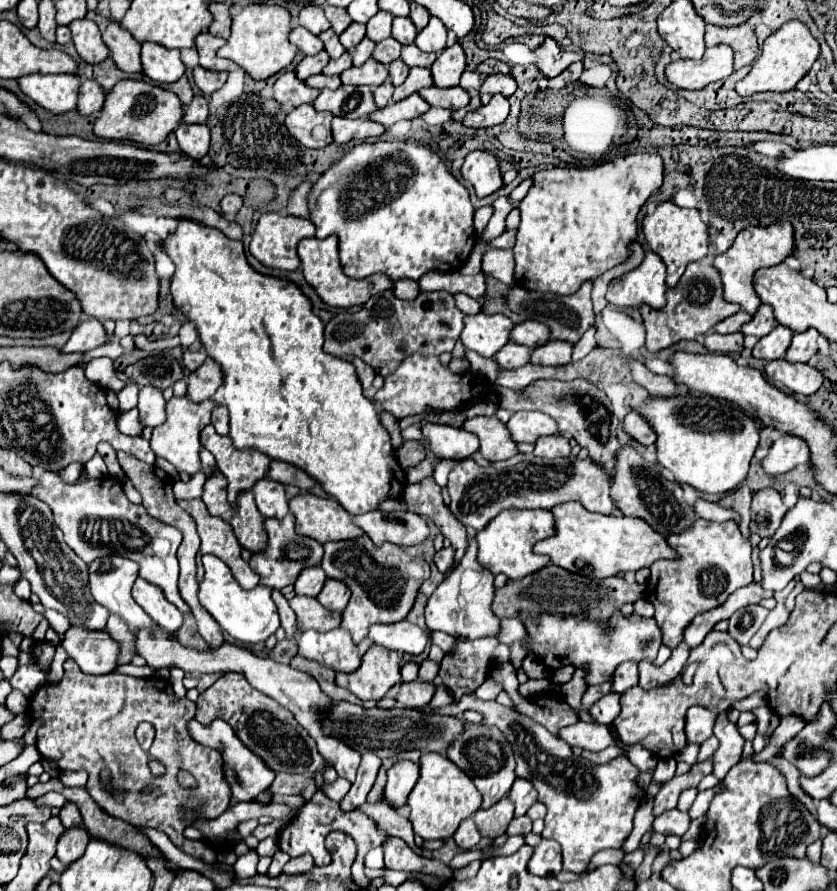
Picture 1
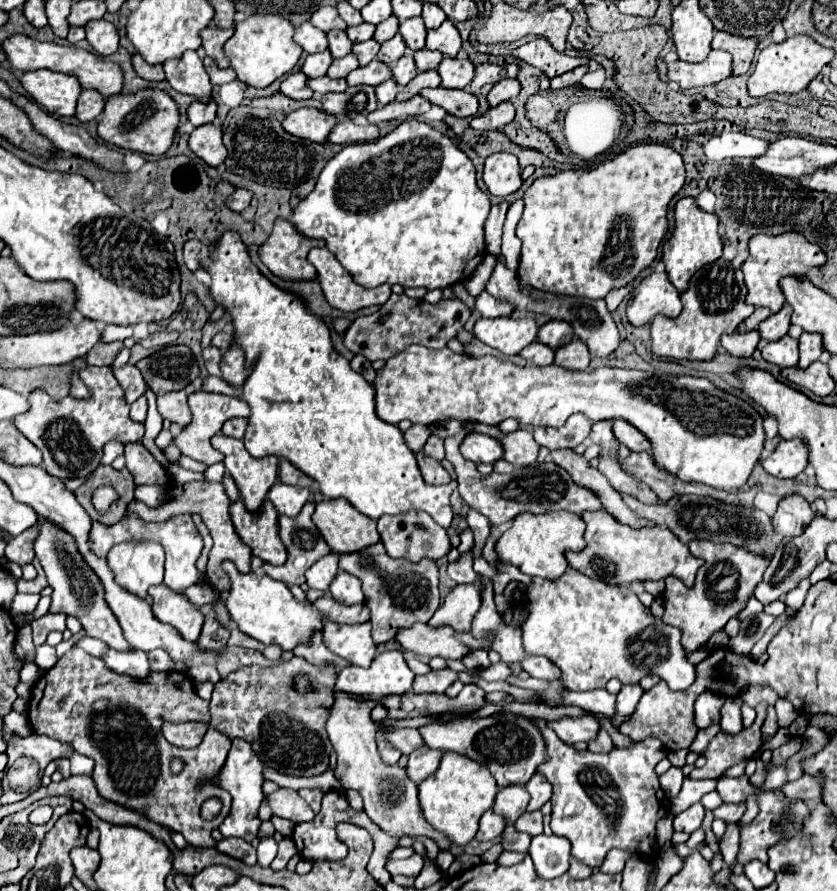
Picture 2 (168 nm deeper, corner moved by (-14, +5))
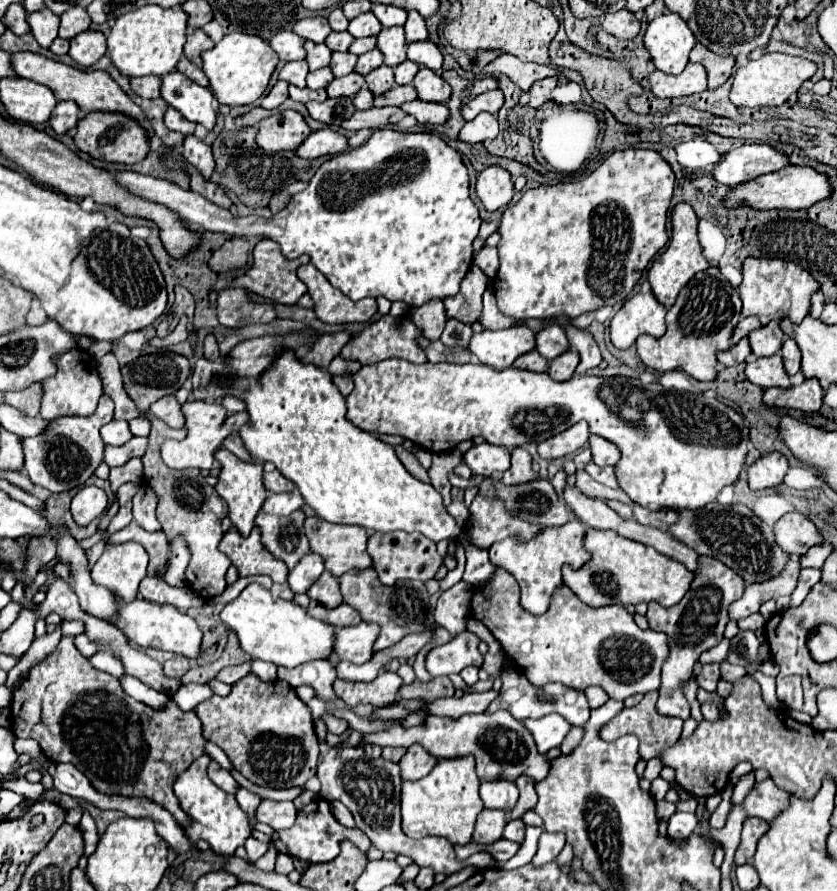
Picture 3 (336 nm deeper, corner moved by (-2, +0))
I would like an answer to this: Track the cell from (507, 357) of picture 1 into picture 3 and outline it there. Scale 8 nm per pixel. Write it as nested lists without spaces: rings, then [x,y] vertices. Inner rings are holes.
[[[531,350],[523,356],[519,356],[515,362],[513,362],[515,368],[523,368],[523,370],[531,370],[531,372],[547,372],[547,366],[549,362],[537,352],[537,350]]]

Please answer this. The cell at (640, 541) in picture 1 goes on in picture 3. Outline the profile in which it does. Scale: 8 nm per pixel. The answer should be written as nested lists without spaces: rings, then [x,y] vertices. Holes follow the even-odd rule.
[[[587,528],[583,538],[585,550],[591,554],[589,562],[579,570],[573,570],[569,564],[563,566],[563,582],[579,594],[583,602],[589,606],[607,606],[607,604],[637,604],[637,602],[659,602],[661,606],[677,604],[689,584],[693,580],[693,572],[689,572],[681,562],[659,554],[655,548],[645,546],[635,540],[627,540],[611,530],[595,530]]]

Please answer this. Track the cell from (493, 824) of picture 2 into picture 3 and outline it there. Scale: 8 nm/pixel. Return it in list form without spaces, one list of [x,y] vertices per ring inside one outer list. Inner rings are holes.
[[[481,810],[481,814],[477,816],[477,824],[475,824],[475,832],[473,832],[473,842],[475,844],[493,844],[503,836],[503,828],[507,822],[507,814],[501,810]]]

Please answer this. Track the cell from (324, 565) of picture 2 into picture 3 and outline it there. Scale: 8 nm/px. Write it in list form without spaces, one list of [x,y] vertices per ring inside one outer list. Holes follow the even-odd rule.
[[[307,554],[301,558],[301,562],[295,566],[295,570],[289,572],[289,586],[295,594],[307,592],[311,588],[311,584],[319,578],[319,574],[323,572],[323,558],[319,558],[319,554]]]

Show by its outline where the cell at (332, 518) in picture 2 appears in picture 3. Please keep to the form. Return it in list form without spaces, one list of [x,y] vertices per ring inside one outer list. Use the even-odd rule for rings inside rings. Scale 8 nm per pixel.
[[[319,516],[305,518],[305,534],[311,544],[311,552],[319,554],[325,562],[325,568],[333,576],[341,576],[353,568],[367,568],[371,566],[371,556],[367,554],[367,530],[363,526],[345,526],[345,524],[333,524]]]

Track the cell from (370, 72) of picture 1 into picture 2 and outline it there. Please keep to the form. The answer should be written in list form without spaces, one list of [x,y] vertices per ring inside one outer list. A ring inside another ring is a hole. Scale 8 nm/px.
[[[375,59],[369,65],[357,67],[355,71],[351,71],[347,75],[347,85],[349,87],[353,87],[353,85],[371,85],[371,87],[377,87],[379,83],[383,83],[387,79],[391,79],[391,69]]]

